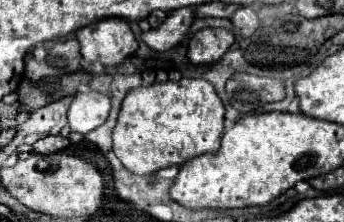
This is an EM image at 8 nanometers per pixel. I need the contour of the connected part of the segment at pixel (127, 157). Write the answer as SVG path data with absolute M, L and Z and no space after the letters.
M201 77L153 83L131 89L121 105L113 131L113 153L135 175L155 173L169 165L181 165L197 155L215 153L223 135L225 107L213 85Z

